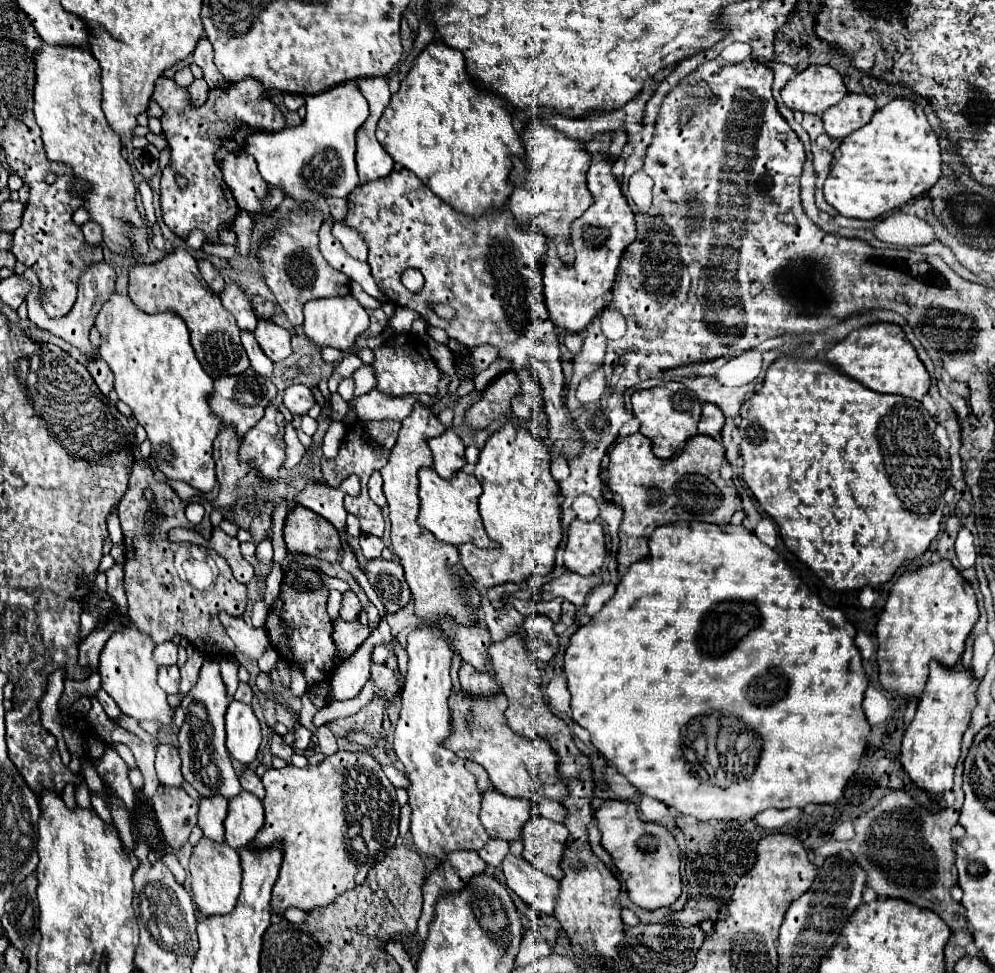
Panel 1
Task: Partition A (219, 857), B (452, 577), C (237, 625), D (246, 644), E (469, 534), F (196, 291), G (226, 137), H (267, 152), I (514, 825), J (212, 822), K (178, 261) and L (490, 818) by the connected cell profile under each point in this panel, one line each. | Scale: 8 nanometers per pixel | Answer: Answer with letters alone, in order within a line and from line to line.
A
B
C D
E
F K
G
H
I L
J

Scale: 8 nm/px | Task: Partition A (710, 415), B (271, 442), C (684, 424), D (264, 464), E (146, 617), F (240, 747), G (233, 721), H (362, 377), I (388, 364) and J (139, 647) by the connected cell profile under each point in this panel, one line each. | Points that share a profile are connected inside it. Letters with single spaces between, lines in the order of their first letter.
A
B D
C
E
F G
H
I
J

